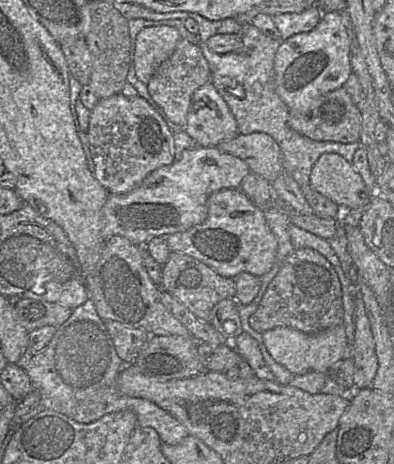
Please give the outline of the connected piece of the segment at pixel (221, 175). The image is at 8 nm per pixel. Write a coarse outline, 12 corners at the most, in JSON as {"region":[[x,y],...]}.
{"region":[[218,147],[185,150],[126,194],[101,236],[144,246],[201,224],[210,196],[250,169]]}

